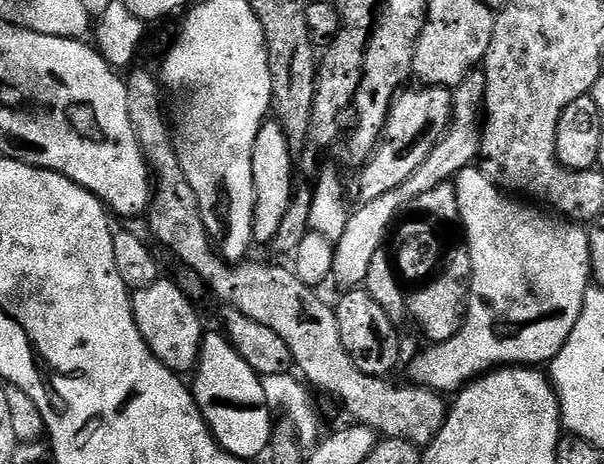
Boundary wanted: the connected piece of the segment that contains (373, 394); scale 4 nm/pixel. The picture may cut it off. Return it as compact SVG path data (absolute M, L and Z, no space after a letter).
M136 70L129 77L126 78L126 91L128 92L127 97L127 111L130 121L132 122L133 131L136 132L138 143L141 146L141 150L145 154L146 162L149 164L151 168L151 173L154 177L154 191L152 194L152 199L150 203L150 209L146 214L146 221L148 226L150 227L151 237L156 241L158 240L166 249L170 250L177 258L182 262L180 263L183 267L192 270L194 273L198 274L201 279L203 279L205 283L205 287L221 301L223 305L230 306L244 314L244 316L248 316L250 320L254 320L254 322L258 322L258 324L263 324L268 328L272 328L274 332L288 346L288 351L291 353L293 358L293 365L296 367L297 373L301 375L303 379L315 391L323 390L326 394L331 394L332 397L335 398L336 401L339 402L340 405L343 406L344 409L347 410L348 413L351 414L353 421L360 426L367 426L368 428L372 428L375 434L381 436L382 438L395 438L396 440L408 440L412 443L413 446L419 448L425 448L429 446L430 441L433 440L435 436L440 432L440 428L444 428L444 424L446 423L446 416L448 413L448 402L445 402L443 395L439 393L437 390L427 390L425 386L415 386L413 384L405 384L406 386L397 386L396 383L390 382L394 380L387 380L386 378L373 378L372 376L368 376L364 372L360 372L360 368L356 368L356 364L352 364L352 356L348 356L348 352L344 352L344 340L340 340L340 324L336 324L336 316L334 315L334 306L331 303L326 303L324 299L318 295L319 291L315 289L315 287L309 286L308 284L304 284L304 280L300 280L294 275L293 269L287 268L286 270L282 266L272 266L270 264L262 264L260 262L250 262L251 260L246 260L241 263L226 263L221 258L219 258L218 253L213 248L212 239L207 234L207 230L205 228L205 224L202 220L202 214L200 212L198 200L196 198L196 193L190 186L190 182L186 180L186 176L184 176L184 172L182 170L182 166L180 166L180 162L178 162L178 156L175 152L173 135L171 129L169 128L166 114L162 112L162 100L160 98L160 90L162 94L162 86L159 82L159 79L154 75L154 77L146 70Z

